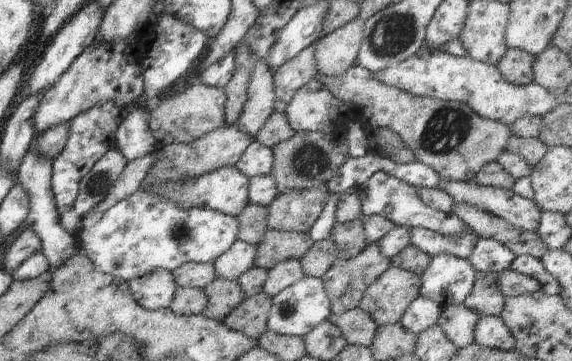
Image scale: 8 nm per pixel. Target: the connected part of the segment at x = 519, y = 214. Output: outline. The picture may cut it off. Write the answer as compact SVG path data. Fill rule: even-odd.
M440 177L439 189L442 189L453 198L455 203L464 203L465 205L473 205L479 211L486 211L492 213L501 219L507 221L517 227L520 231L537 231L539 227L539 219L541 219L542 210L533 200L525 199L517 195L512 189L506 190L503 188L496 188L491 186L482 186L475 181L453 181L453 179L445 179Z

